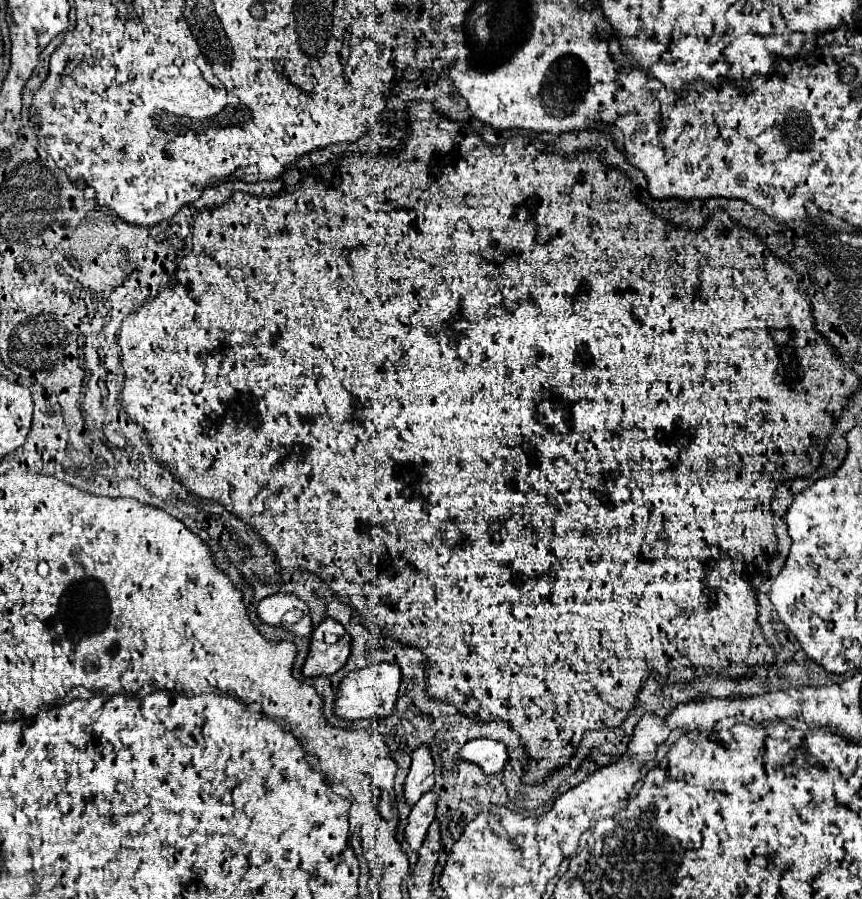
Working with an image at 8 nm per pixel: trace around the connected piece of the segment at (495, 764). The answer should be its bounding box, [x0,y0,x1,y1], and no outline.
[458,738,508,774]

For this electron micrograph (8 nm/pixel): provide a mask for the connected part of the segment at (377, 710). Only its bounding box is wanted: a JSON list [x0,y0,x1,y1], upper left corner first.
[336,662,400,720]

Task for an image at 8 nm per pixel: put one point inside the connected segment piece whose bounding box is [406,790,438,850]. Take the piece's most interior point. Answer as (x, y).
(423, 812)

